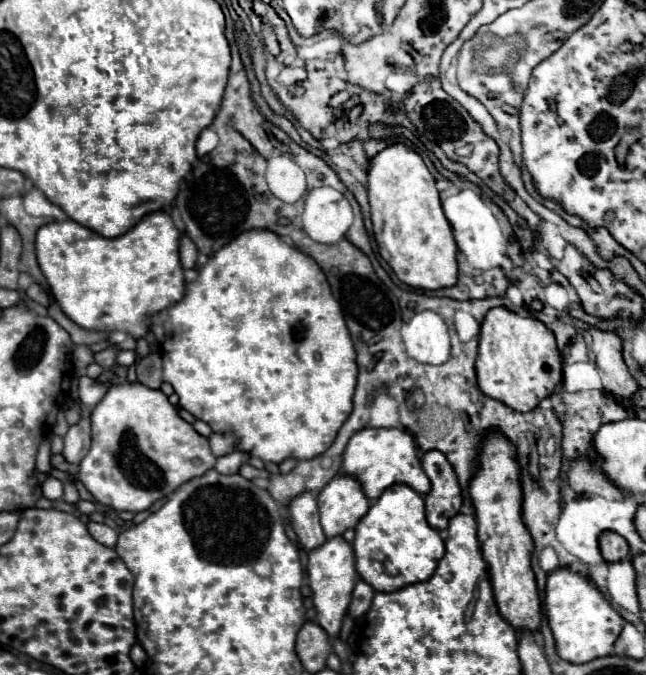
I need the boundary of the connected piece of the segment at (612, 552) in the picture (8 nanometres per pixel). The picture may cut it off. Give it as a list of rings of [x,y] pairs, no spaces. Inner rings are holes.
[[[603,531],[599,535],[599,549],[605,561],[621,561],[629,557],[629,543],[615,531]]]

